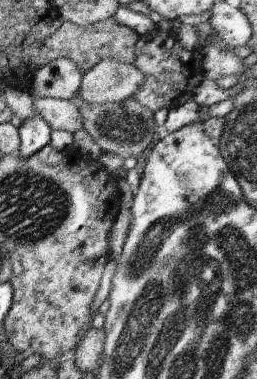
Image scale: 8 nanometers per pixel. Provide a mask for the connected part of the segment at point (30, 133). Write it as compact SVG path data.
M39 114L23 122L19 128L18 154L20 158L27 159L49 143L52 130Z

